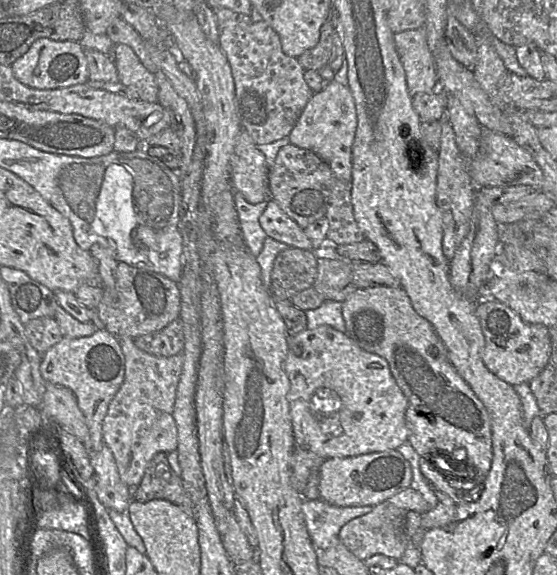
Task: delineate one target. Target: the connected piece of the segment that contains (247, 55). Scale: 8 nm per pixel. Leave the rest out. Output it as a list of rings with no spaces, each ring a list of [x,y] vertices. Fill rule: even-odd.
[[[252,21],[250,24],[236,23],[219,28],[217,43],[231,67],[235,84],[236,112],[241,130],[246,131],[257,145],[265,145],[287,137],[314,93],[304,80],[305,69],[297,58],[283,52],[280,37],[264,21]]]

